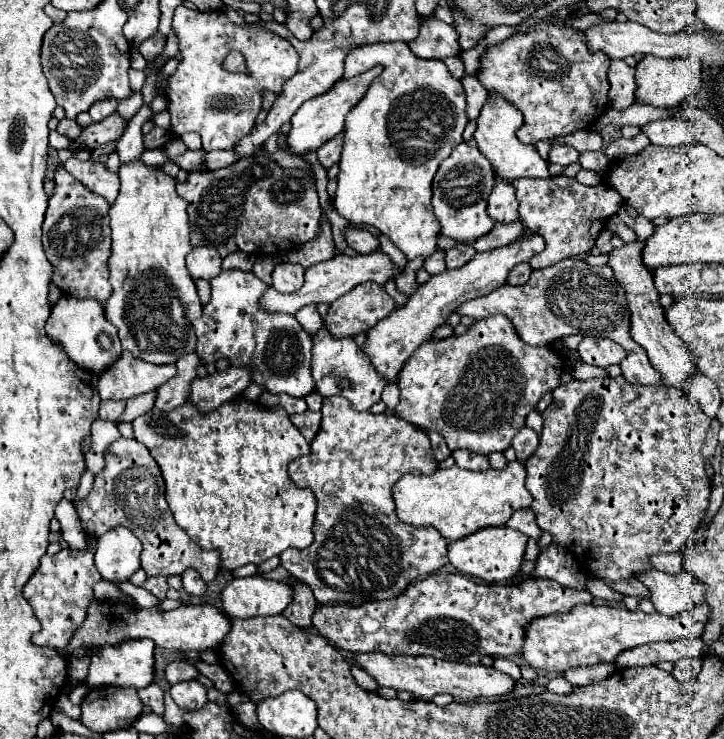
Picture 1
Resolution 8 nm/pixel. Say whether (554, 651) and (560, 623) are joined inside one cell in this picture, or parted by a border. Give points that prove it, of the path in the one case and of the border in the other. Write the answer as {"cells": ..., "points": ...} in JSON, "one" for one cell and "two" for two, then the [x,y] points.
{"cells":"one","points":[[555,637]]}

